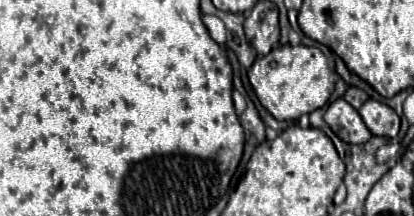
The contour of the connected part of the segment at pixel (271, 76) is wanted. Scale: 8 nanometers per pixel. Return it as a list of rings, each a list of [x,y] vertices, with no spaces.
[[[302,44],[276,46],[274,50],[270,50],[270,54],[256,58],[252,68],[248,70],[248,78],[260,104],[276,120],[298,120],[300,116],[322,108],[334,90],[332,72],[322,50]]]

